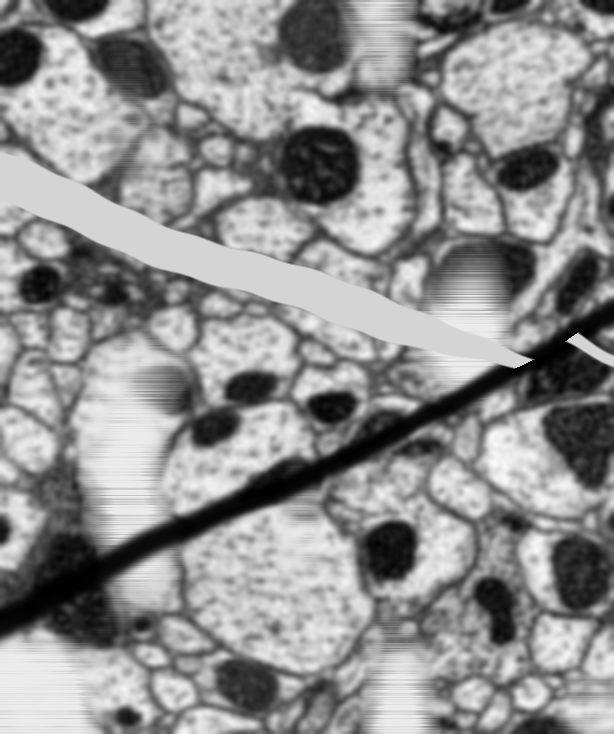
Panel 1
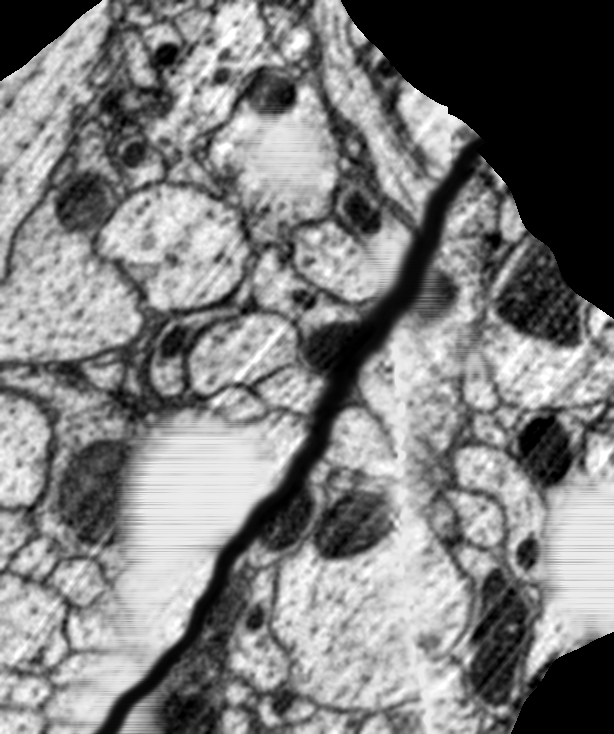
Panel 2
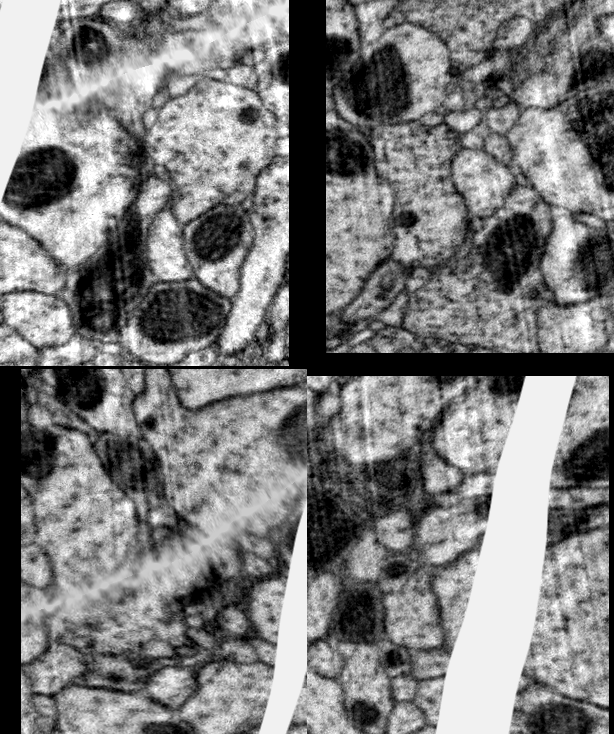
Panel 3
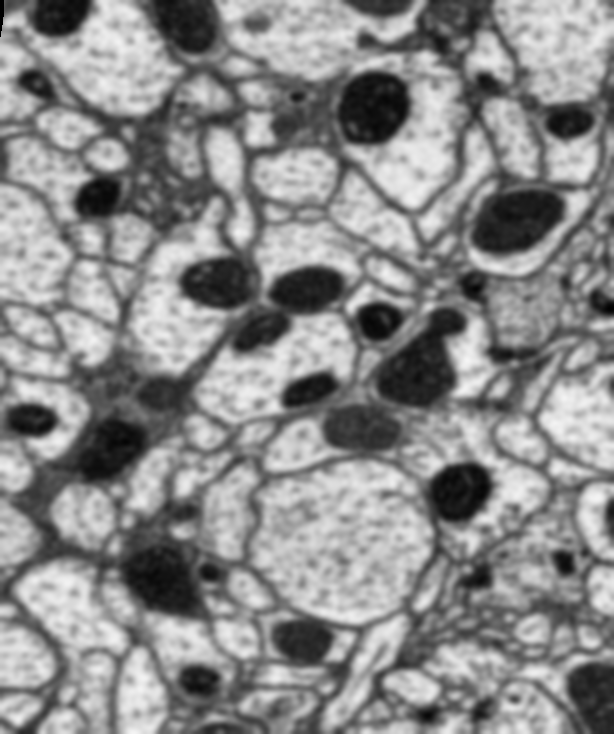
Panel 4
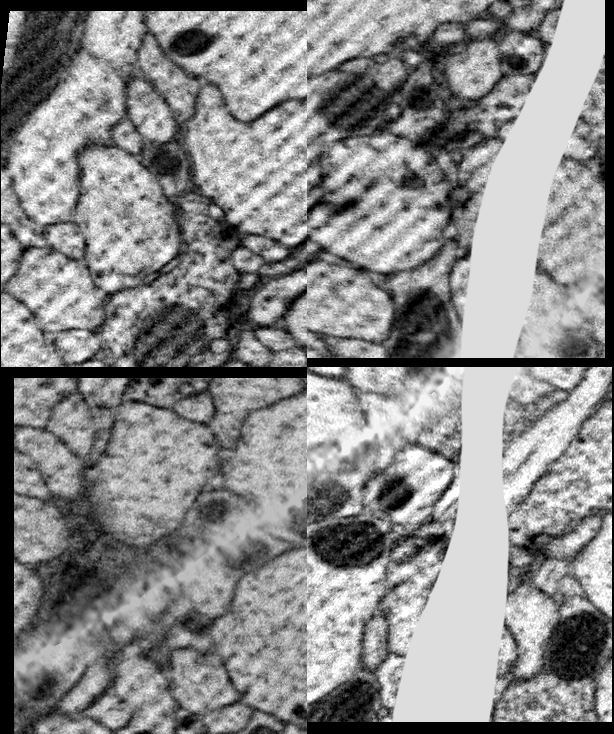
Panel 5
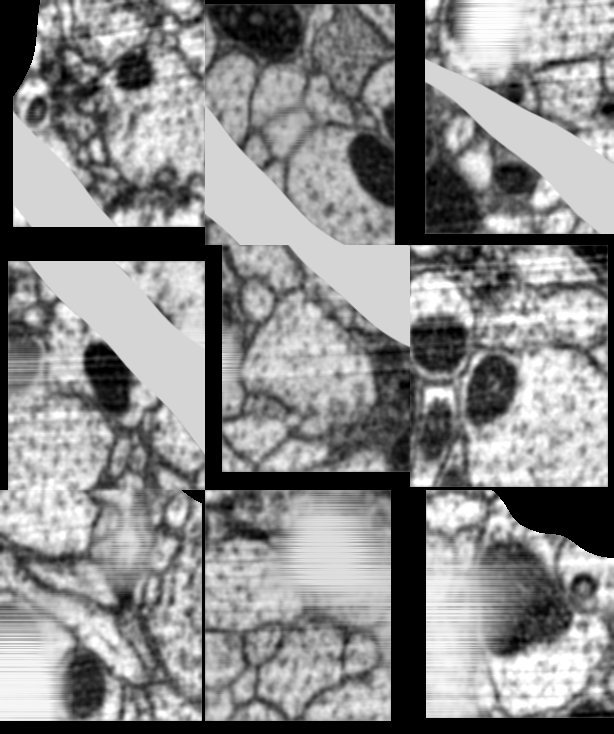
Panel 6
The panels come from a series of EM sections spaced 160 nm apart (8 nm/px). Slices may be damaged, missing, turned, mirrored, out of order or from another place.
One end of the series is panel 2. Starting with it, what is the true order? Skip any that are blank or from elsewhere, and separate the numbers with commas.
2, 5, 6, 3, 1, 4

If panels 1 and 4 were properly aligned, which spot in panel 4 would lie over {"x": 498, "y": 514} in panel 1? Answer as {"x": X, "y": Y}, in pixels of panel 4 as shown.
{"x": 559, "y": 477}

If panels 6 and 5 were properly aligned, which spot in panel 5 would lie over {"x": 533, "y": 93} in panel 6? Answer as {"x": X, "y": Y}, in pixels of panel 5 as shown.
{"x": 193, "y": 634}

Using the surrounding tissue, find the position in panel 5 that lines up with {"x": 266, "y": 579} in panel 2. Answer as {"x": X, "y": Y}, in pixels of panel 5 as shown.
{"x": 265, "y": 541}

